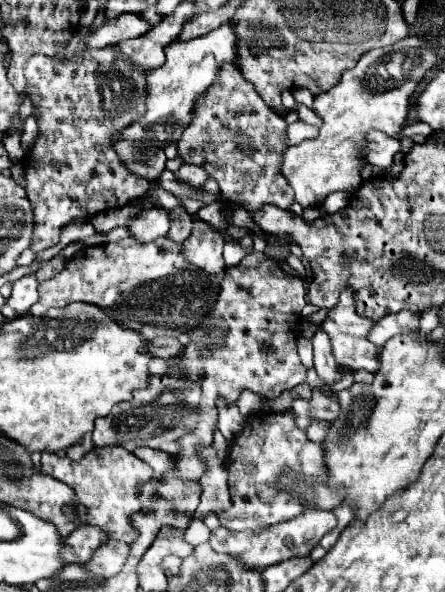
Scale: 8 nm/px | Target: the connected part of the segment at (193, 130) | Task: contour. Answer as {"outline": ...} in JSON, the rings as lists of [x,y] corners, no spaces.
{"outline":[[[223,64],[219,80],[207,90],[207,96],[199,98],[195,116],[185,128],[183,136],[177,142],[179,156],[187,164],[203,166],[211,178],[217,180],[221,196],[233,202],[245,202],[249,208],[259,208],[261,204],[273,204],[279,208],[289,208],[295,202],[295,192],[281,174],[283,150],[287,148],[287,122],[275,110],[271,110],[263,98],[251,88],[251,84],[241,76],[231,64]]]}

